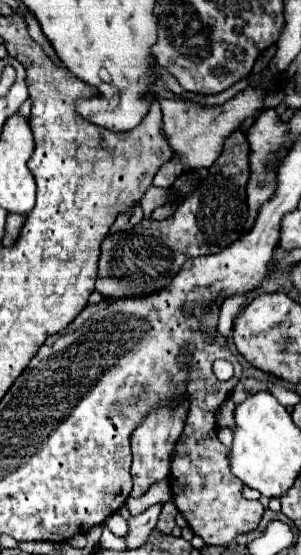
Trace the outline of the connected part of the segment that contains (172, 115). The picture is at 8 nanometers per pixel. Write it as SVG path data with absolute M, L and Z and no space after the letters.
M247 88L247 90L239 92L235 98L231 98L229 102L225 102L223 106L205 106L205 108L159 98L159 96L154 96L154 98L161 104L163 124L165 124L165 132L169 134L171 148L173 148L173 152L177 152L181 156L179 162L165 162L159 168L159 172L155 174L153 186L161 186L161 188L169 188L183 170L211 166L211 162L215 162L219 150L223 148L223 138L227 138L227 134L237 130L245 118L253 116L263 106L261 88Z

